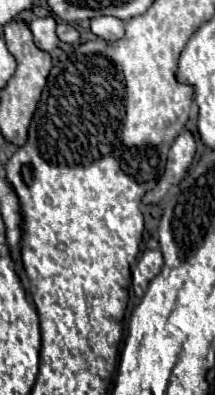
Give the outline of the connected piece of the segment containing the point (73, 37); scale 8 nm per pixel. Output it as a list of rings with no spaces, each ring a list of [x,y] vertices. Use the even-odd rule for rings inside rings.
[[[63,22],[57,26],[57,36],[65,44],[75,44],[79,40],[79,32],[71,24],[63,24]]]

